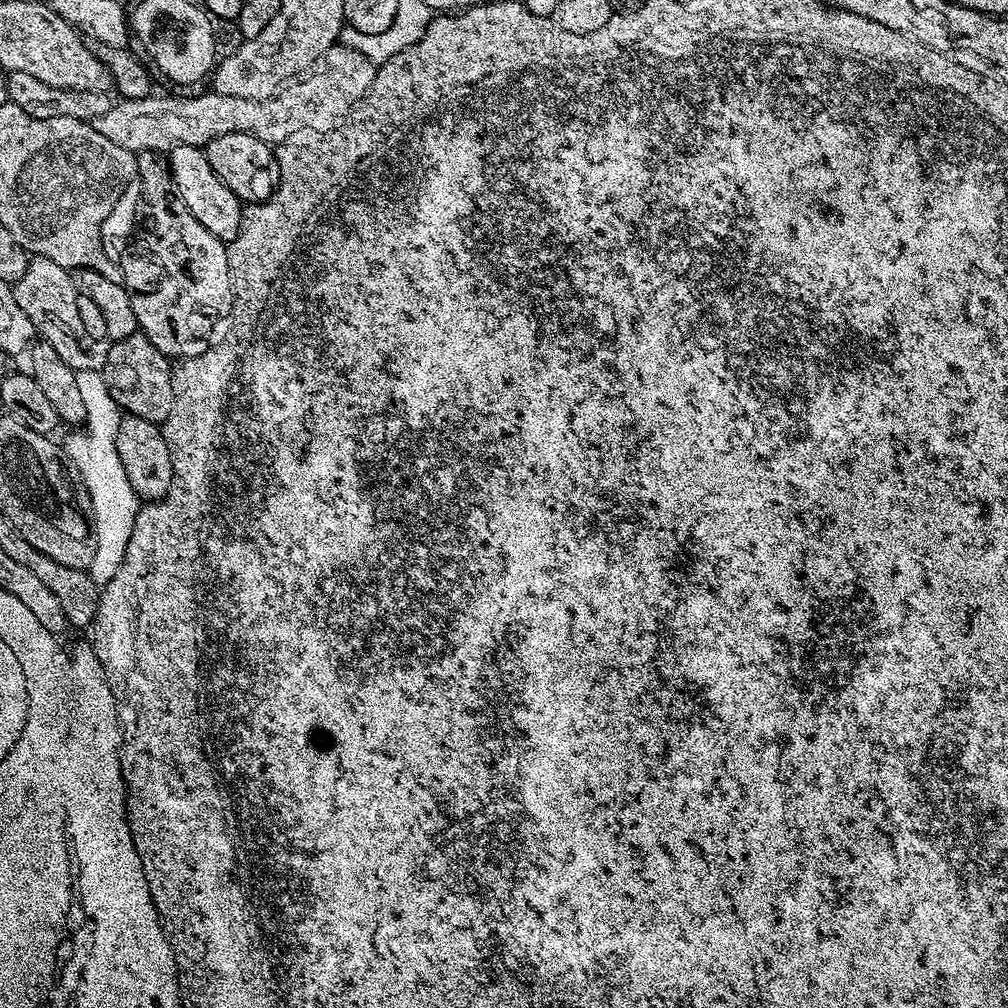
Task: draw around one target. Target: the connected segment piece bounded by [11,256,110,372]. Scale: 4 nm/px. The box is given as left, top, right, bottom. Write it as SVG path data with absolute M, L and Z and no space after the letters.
M32 256L26 266L26 274L22 274L22 278L18 278L18 282L11 287L14 298L23 313L30 318L39 339L54 346L54 350L58 350L58 355L62 357L62 362L66 362L77 372L103 369L107 362L109 341L104 338L95 340L94 337L88 336L87 330L84 329L84 316L80 313L82 300L69 269L58 266L58 262L50 258Z

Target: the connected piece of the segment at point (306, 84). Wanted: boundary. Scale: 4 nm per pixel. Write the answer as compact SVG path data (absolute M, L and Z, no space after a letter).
M337 42L324 55L319 70L305 75L299 82L289 83L268 100L230 98L230 94L211 90L205 90L201 96L153 94L137 100L120 98L110 106L110 110L106 110L106 114L102 114L100 120L95 121L95 125L105 138L110 138L110 142L133 154L164 154L174 146L207 146L222 134L235 132L250 134L270 146L279 146L299 137L296 136L299 132L327 134L340 127L348 119L348 113L370 90L376 70L377 65L370 58Z

